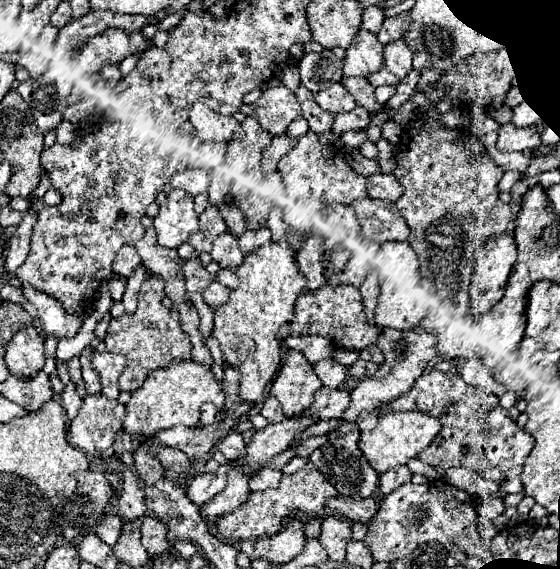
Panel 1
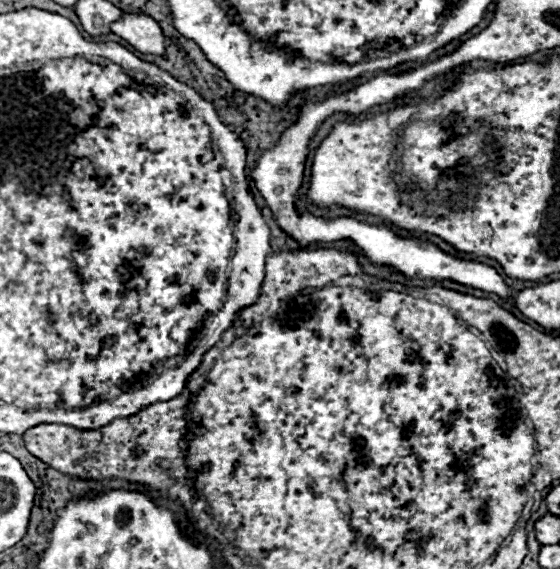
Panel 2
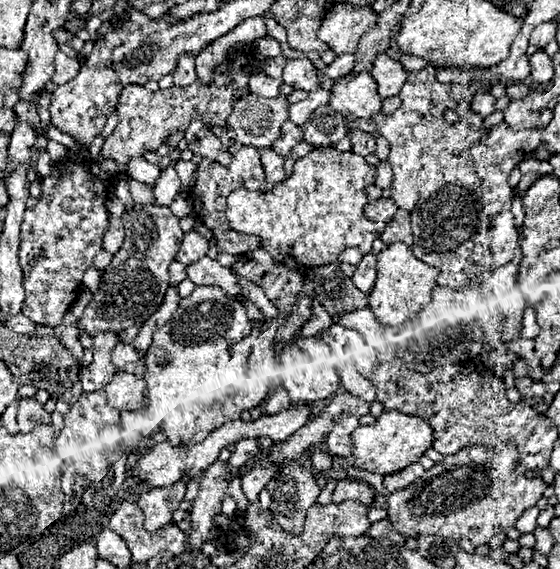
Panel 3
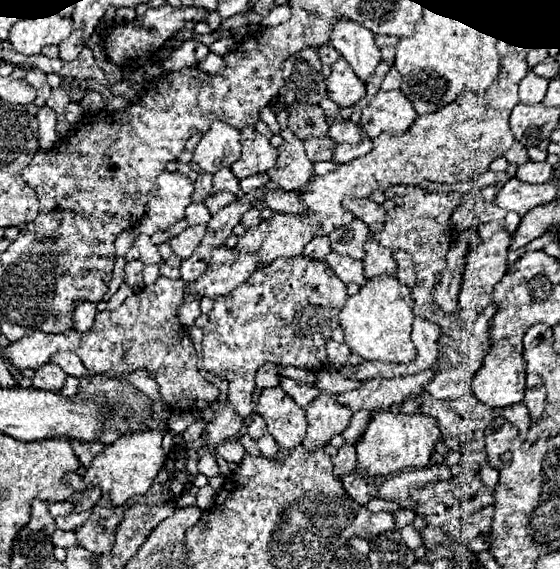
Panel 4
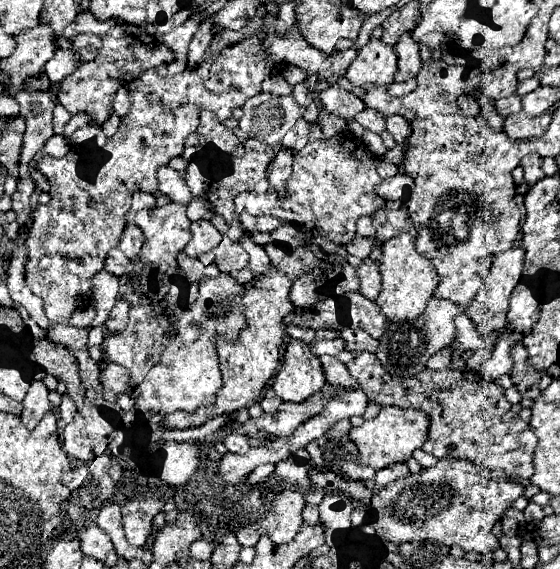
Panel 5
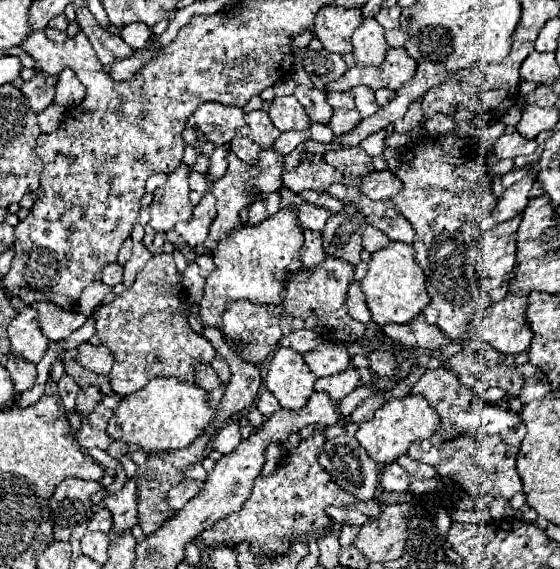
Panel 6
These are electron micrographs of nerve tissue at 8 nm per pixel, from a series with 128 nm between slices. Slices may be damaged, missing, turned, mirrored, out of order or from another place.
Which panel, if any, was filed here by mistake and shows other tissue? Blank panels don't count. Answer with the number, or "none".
2

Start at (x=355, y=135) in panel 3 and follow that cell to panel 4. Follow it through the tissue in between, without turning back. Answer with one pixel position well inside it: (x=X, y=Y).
(x=319, y=149)

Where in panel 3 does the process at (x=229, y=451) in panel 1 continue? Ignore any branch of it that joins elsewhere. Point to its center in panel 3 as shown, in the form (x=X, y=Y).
(x=247, y=449)

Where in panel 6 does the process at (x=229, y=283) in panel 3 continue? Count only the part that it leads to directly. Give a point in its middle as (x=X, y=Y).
(x=244, y=182)

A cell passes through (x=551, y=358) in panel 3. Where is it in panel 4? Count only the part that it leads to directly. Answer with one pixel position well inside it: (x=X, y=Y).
(x=557, y=393)

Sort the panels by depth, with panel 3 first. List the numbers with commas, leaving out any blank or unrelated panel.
3, 5, 1, 6, 4

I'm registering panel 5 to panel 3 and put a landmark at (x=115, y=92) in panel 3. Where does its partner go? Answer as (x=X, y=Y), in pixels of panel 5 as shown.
(x=127, y=89)

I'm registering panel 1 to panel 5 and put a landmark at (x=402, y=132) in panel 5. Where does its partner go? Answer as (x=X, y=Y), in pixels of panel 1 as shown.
(x=394, y=136)

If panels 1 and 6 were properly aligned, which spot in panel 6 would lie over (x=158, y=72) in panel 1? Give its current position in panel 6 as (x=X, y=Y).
(x=162, y=75)

